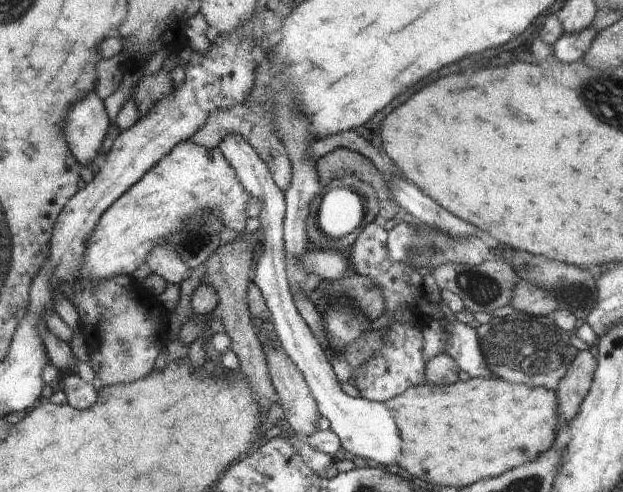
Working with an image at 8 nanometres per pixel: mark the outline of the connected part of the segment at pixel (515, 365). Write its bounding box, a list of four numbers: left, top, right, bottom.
[476,311,578,391]

